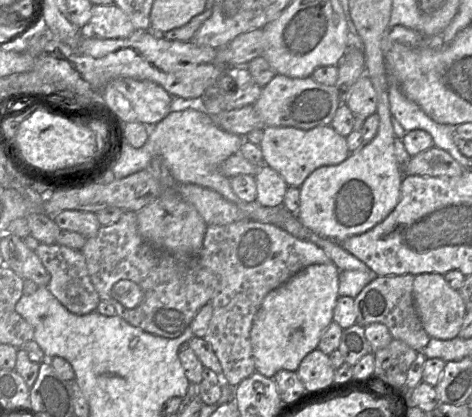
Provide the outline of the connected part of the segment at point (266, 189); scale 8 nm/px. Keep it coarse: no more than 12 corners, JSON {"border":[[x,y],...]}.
{"border":[[267,165],[255,176],[256,201],[280,207],[288,189]]}

